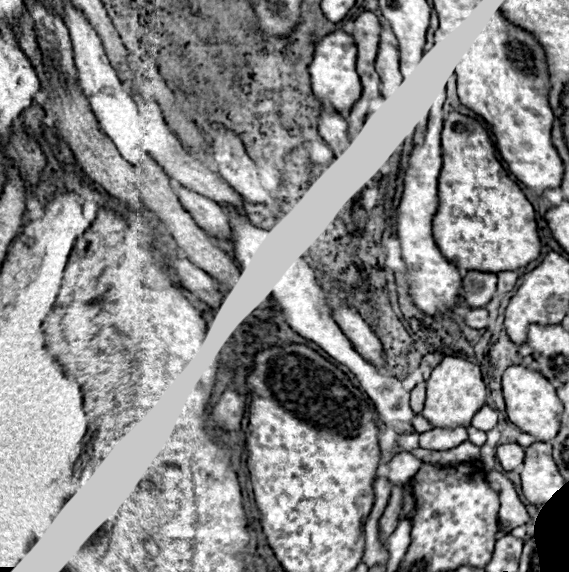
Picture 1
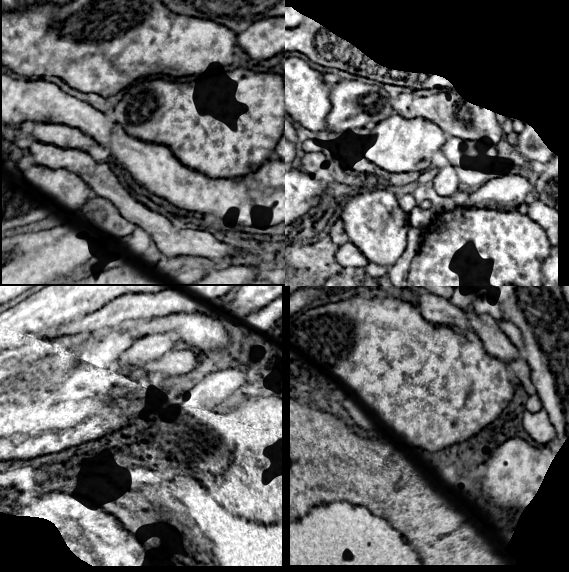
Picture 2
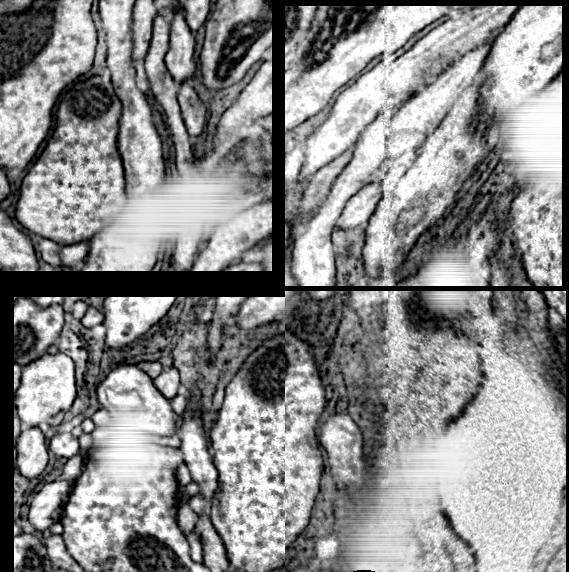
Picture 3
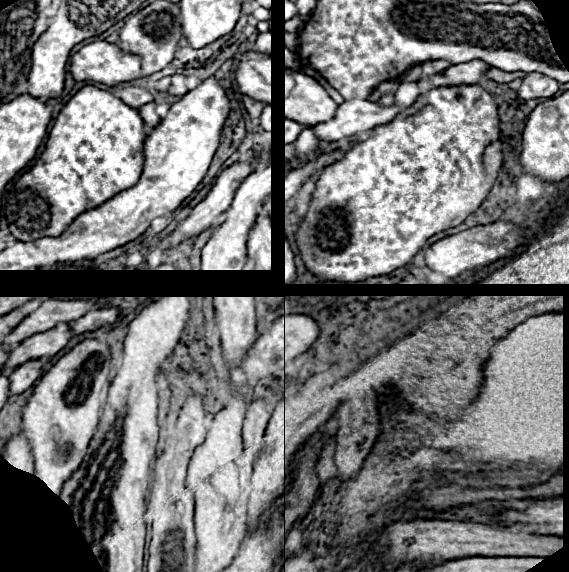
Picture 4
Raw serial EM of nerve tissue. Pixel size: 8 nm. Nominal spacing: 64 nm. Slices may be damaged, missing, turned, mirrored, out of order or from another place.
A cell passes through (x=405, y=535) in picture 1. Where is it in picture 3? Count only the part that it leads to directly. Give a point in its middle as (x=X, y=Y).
(x=185, y=518)

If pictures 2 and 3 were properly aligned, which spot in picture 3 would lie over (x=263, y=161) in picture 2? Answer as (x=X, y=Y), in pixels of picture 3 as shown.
(x=95, y=236)

